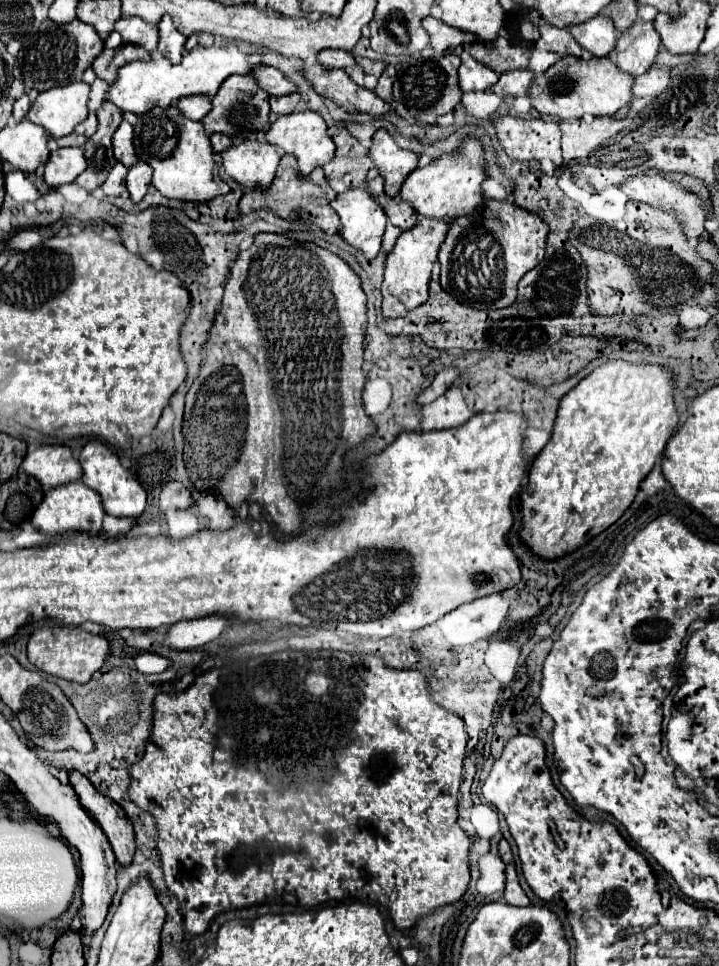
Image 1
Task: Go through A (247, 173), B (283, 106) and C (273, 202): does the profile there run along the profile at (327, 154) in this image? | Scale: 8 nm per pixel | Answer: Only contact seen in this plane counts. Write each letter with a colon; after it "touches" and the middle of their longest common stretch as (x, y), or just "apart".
A: touches (275, 146)
B: touches (287, 114)
C: touches (298, 164)

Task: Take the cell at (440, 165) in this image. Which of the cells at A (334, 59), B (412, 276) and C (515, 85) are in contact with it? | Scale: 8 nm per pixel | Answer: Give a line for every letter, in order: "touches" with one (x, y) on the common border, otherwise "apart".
A: apart
B: touches (435, 217)
C: apart

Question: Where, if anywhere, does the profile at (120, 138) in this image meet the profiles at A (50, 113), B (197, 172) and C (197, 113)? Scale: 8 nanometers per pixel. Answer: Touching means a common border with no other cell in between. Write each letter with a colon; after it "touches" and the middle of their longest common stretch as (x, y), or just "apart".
A: apart
B: touches (133, 145)
C: apart

